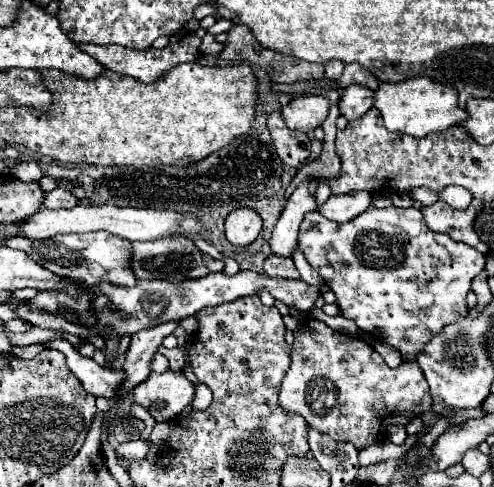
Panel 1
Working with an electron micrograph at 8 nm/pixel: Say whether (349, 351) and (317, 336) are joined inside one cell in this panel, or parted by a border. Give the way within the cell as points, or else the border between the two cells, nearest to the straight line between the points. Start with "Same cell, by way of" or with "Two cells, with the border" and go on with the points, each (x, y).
Same cell, by way of (339, 352), (330, 346)

